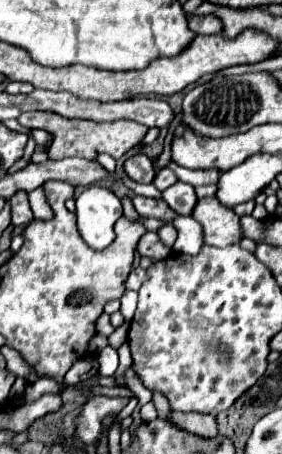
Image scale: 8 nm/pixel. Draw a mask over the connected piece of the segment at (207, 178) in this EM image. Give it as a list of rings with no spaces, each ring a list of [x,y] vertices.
[[[168,163],[168,169],[174,169],[174,173],[178,175],[180,181],[190,183],[194,187],[218,181],[218,171],[190,171],[190,169],[184,169],[184,167],[174,167],[172,163]]]

